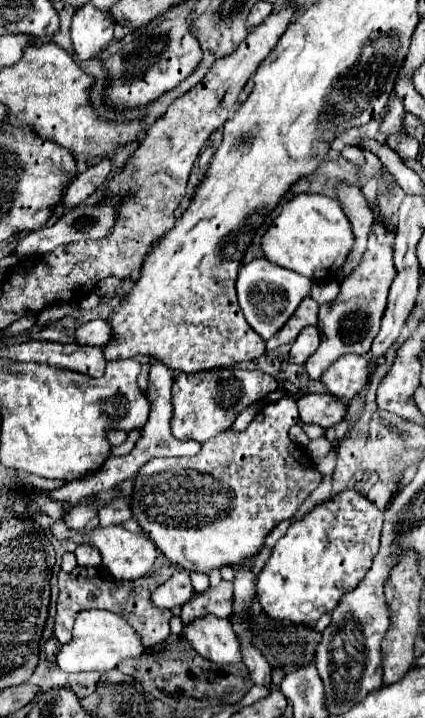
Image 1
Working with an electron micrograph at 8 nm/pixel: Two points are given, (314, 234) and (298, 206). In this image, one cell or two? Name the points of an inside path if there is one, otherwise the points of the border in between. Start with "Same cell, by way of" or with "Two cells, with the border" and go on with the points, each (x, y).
Same cell, by way of (307, 221)

